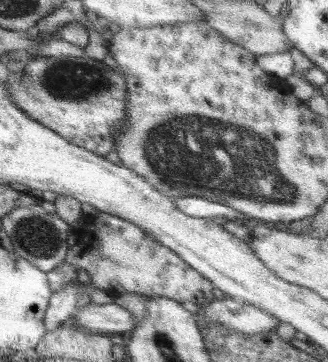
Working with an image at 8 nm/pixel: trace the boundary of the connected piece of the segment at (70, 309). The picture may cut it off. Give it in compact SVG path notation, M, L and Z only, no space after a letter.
M76 280L52 293L43 318L46 331L57 329L66 319L72 317L76 312L78 298L90 299L92 290L96 290L92 281L82 284Z

